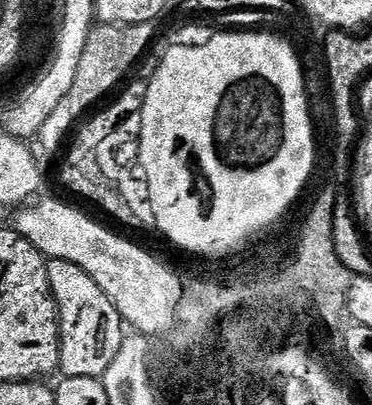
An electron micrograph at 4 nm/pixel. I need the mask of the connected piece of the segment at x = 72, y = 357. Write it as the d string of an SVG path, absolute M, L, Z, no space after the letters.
M52 258L47 263L47 271L51 295L55 298L55 306L59 310L59 370L68 378L102 379L109 364L113 364L117 352L121 352L121 344L125 337L123 317L117 312L113 300L109 300L105 292L101 292L97 280L93 280L93 276L86 274L77 264Z

